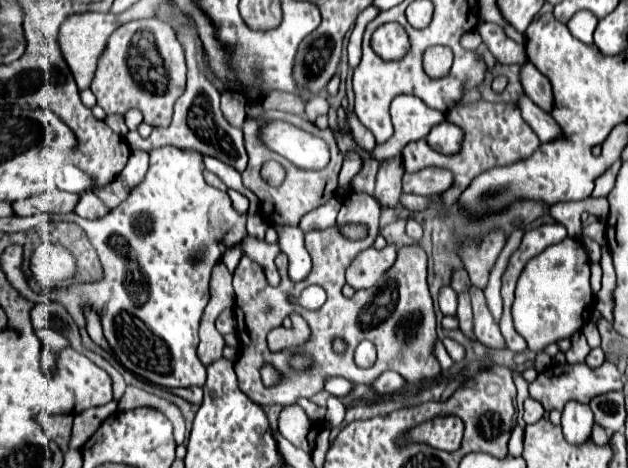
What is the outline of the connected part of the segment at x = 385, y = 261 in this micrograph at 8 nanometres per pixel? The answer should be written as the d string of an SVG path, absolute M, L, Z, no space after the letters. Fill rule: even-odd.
M387 244L383 250L367 248L355 256L355 260L347 266L347 284L351 284L355 290L373 286L385 268L389 268L395 262L395 244Z

